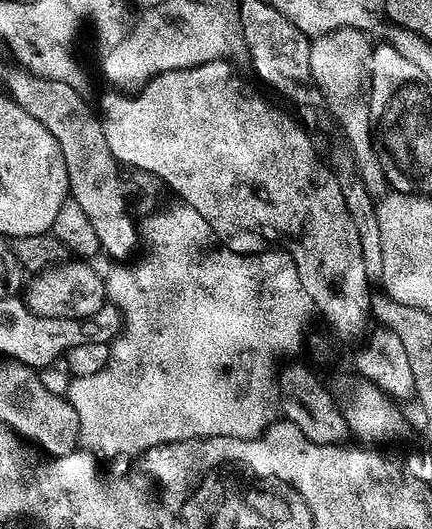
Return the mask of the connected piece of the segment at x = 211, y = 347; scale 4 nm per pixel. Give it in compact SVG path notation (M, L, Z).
M174 203L171 209L166 209L163 213L154 213L146 222L141 222L140 225L140 237L150 248L150 257L146 258L142 266L139 269L114 269L109 274L105 274L104 280L106 282L106 296L109 304L114 305L121 310L123 326L121 333L114 338L110 345L110 358L108 363L100 370L96 371L96 375L90 375L88 377L75 377L70 383L70 392L68 394L68 400L72 407L75 408L76 414L79 415L79 439L81 444L85 446L91 454L97 455L99 453L102 457L130 457L129 459L137 458L139 455L146 453L149 449L156 447L157 445L167 445L173 441L187 441L188 439L196 439L197 437L256 437L259 433L262 433L266 429L267 425L271 424L272 416L270 417L270 405L272 409L272 401L266 398L266 373L258 366L258 353L294 353L298 347L303 345L304 337L302 341L302 335L304 333L304 319L302 313L309 311L313 312L314 301L308 295L308 291L304 291L304 287L300 283L300 275L296 271L296 263L292 263L288 253L284 251L267 251L265 253L237 253L231 249L223 247L218 238L215 237L212 227L208 227L208 223L204 219L204 215L200 215L200 211L196 211L191 205L185 203Z

